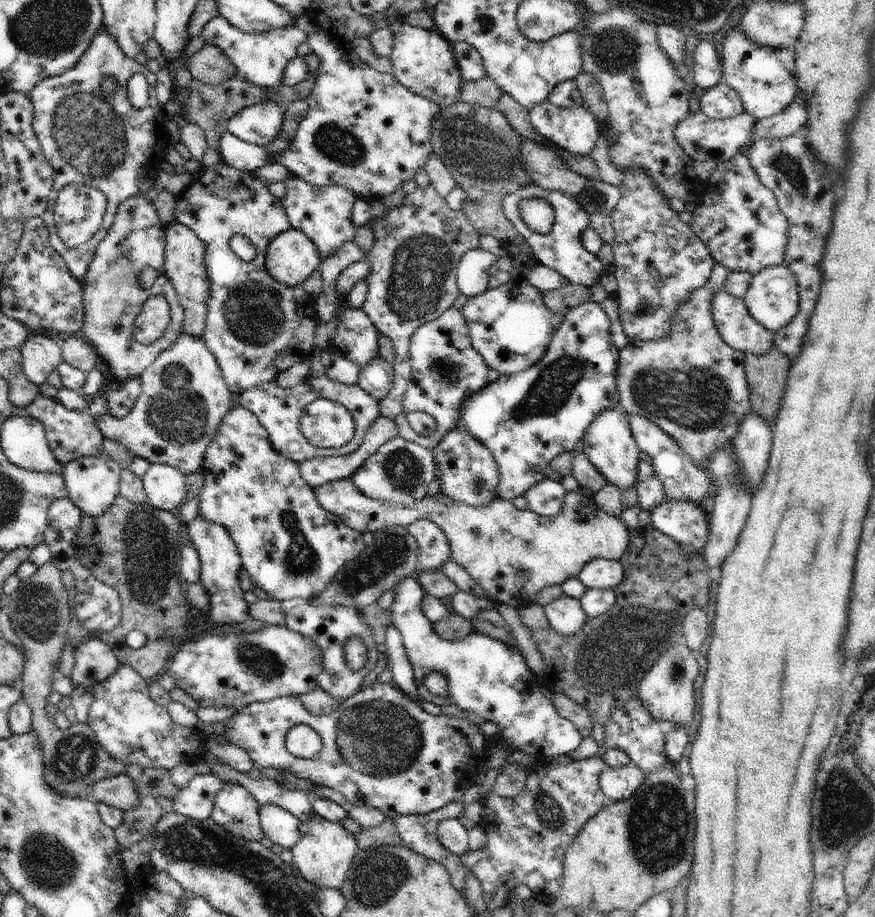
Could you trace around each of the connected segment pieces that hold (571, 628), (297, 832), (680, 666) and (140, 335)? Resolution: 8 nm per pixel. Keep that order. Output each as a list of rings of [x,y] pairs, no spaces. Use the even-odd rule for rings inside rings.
[[[562,596],[544,607],[545,615],[550,626],[561,635],[573,635],[586,622],[587,614],[582,608],[580,599]]]
[[[277,804],[260,807],[261,829],[273,844],[280,844],[284,849],[291,849],[301,837],[300,821],[289,810]]]
[[[682,640],[672,648],[669,648],[646,673],[646,676],[638,685],[636,697],[642,702],[642,706],[658,722],[671,722],[674,726],[682,724],[688,726],[694,716],[694,704],[696,704],[696,692],[694,692],[694,680],[698,676],[697,655],[693,653]]]
[[[154,295],[142,305],[135,318],[134,338],[143,345],[156,342],[168,328],[171,321],[171,308],[165,296]]]

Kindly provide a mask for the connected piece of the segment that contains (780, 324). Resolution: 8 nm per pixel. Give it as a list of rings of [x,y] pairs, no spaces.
[[[783,262],[761,270],[753,276],[743,301],[756,322],[773,333],[778,332],[790,324],[798,312],[798,283],[795,274]]]

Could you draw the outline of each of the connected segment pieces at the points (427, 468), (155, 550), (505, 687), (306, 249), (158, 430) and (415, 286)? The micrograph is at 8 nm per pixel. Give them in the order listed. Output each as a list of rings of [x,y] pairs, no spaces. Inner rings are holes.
[[[398,434],[369,456],[356,469],[351,479],[364,496],[408,507],[414,506],[416,501],[427,496],[428,484],[434,478],[438,478],[437,473],[437,462],[433,451]]]
[[[118,495],[114,499],[113,505],[102,514],[98,518],[92,518],[88,516],[82,517],[79,532],[77,534],[77,539],[75,540],[76,545],[76,558],[100,581],[112,588],[115,588],[118,591],[120,600],[121,600],[121,621],[116,625],[114,630],[108,632],[98,632],[95,635],[100,637],[103,641],[108,643],[108,646],[116,651],[115,655],[120,663],[125,665],[130,665],[140,676],[147,682],[152,682],[159,678],[166,670],[169,668],[169,664],[171,659],[177,653],[176,650],[180,647],[180,644],[184,642],[186,639],[186,628],[194,628],[190,626],[190,612],[188,612],[188,598],[182,593],[182,586],[180,585],[180,559],[181,559],[181,547],[183,543],[183,528],[181,528],[181,524],[176,519],[176,516],[170,511],[163,511],[162,509],[154,508],[152,505],[148,503],[144,503],[141,505],[132,504],[129,500],[126,500],[124,496]],[[132,630],[138,630],[138,632],[142,632],[145,634],[147,638],[147,642],[144,647],[139,649],[132,649],[126,643],[126,636],[132,632]]]
[[[416,574],[404,577],[392,590],[395,591],[395,599],[389,608],[393,616],[393,624],[403,636],[403,644],[407,650],[407,658],[413,666],[414,680],[418,686],[421,698],[433,702],[442,707],[454,704],[462,710],[475,712],[486,720],[493,722],[500,728],[496,739],[505,740],[512,752],[524,751],[528,754],[544,754],[550,758],[568,755],[576,750],[583,737],[577,731],[573,722],[561,717],[555,709],[553,702],[544,697],[540,692],[544,682],[531,671],[522,651],[515,645],[509,646],[501,639],[491,638],[478,632],[471,632],[464,640],[450,642],[440,638],[433,629],[433,622],[424,616],[421,602],[426,592],[421,587]],[[431,672],[439,672],[447,678],[447,694],[437,695],[431,693],[425,685],[425,678]]]
[[[292,226],[273,238],[265,253],[269,275],[289,287],[301,285],[321,263],[315,242]]]
[[[181,332],[173,345],[161,352],[140,378],[141,393],[126,416],[116,418],[112,413],[106,413],[95,419],[102,436],[123,444],[134,456],[144,458],[151,465],[170,465],[186,476],[203,472],[205,454],[210,443],[216,438],[223,418],[237,405],[237,397],[225,383],[216,357],[208,350],[203,339]]]
[[[429,183],[425,187],[417,186],[414,192],[405,195],[403,203],[400,206],[389,208],[383,216],[370,216],[368,219],[368,225],[372,229],[375,239],[372,248],[366,254],[370,263],[370,270],[368,276],[365,278],[365,281],[367,282],[367,295],[362,309],[368,315],[368,318],[370,318],[372,324],[377,328],[379,334],[392,339],[395,348],[395,363],[392,365],[394,369],[393,389],[388,393],[387,397],[384,397],[384,400],[379,402],[381,414],[388,417],[390,420],[395,421],[396,417],[404,410],[403,402],[411,381],[411,358],[409,351],[411,336],[416,332],[417,328],[437,319],[445,310],[454,306],[456,299],[461,295],[459,293],[459,288],[457,287],[456,269],[458,268],[458,263],[466,252],[471,251],[472,249],[477,249],[480,246],[481,234],[476,230],[476,228],[474,228],[474,225],[470,222],[465,210],[452,210],[447,205],[446,199],[437,193],[436,187],[432,183]]]

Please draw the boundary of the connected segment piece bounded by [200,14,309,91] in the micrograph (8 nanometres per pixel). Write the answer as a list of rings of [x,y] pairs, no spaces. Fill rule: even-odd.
[[[219,14],[207,22],[200,35],[208,45],[219,46],[231,58],[236,65],[236,74],[241,80],[258,85],[266,91],[284,85],[283,74],[286,65],[297,56],[298,46],[306,42],[309,34],[296,26],[265,33],[243,33]]]

